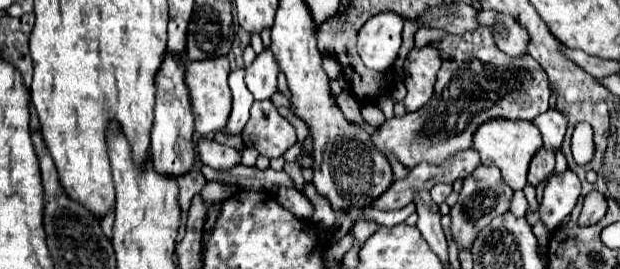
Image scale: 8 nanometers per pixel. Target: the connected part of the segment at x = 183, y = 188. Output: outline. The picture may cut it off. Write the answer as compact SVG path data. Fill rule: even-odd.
M197 171L187 173L187 177L179 177L179 205L181 205L181 211L189 209L189 203L193 199L193 195L199 193L205 187L205 183L207 183L205 177Z

